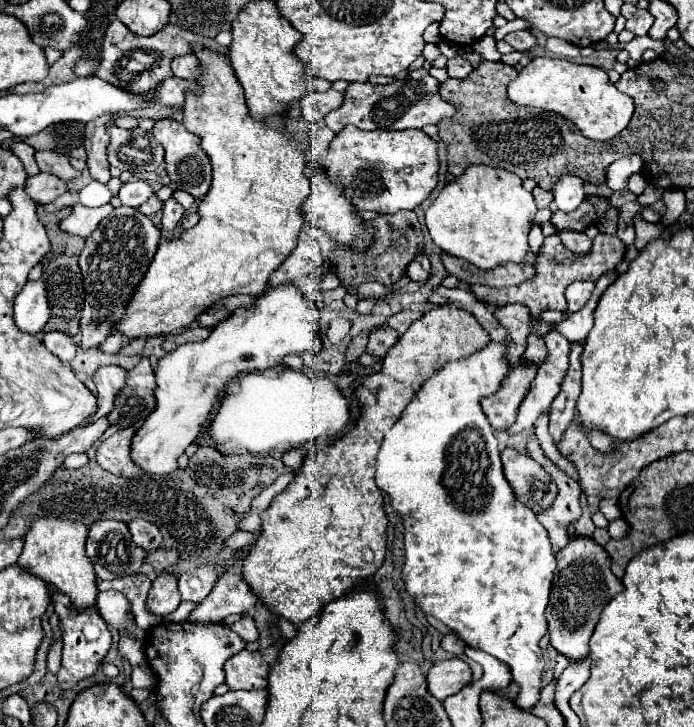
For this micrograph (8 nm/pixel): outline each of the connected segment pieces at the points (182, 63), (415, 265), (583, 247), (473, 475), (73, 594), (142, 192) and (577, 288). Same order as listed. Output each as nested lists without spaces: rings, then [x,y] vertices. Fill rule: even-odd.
[[[191,53],[183,55],[183,57],[175,57],[171,63],[171,69],[173,69],[173,75],[179,79],[195,79],[199,75],[197,59]]]
[[[417,255],[415,261],[407,267],[407,277],[411,281],[427,281],[431,277],[431,263],[427,255]]]
[[[563,231],[559,233],[559,237],[563,239],[563,245],[575,255],[587,255],[587,251],[591,251],[591,239],[585,233]]]
[[[489,343],[485,349],[481,349],[479,353],[461,359],[461,361],[451,361],[445,367],[441,367],[437,373],[433,373],[423,389],[419,389],[419,393],[415,395],[415,399],[405,407],[403,415],[399,417],[399,421],[387,431],[385,441],[377,453],[377,473],[375,473],[375,483],[377,487],[387,493],[391,497],[391,505],[395,507],[395,511],[399,515],[403,515],[405,521],[405,565],[403,565],[403,579],[407,585],[407,591],[411,593],[413,601],[427,613],[433,615],[437,619],[441,619],[459,639],[463,639],[467,645],[475,647],[475,649],[483,649],[485,653],[497,657],[499,661],[507,663],[513,675],[513,681],[519,683],[521,693],[515,699],[515,705],[523,711],[531,711],[531,707],[535,707],[535,703],[539,703],[539,695],[541,695],[541,677],[543,677],[543,653],[539,649],[539,639],[547,633],[547,621],[545,621],[545,607],[549,601],[549,591],[551,591],[551,581],[553,581],[553,571],[555,571],[555,553],[549,541],[549,535],[545,531],[545,527],[541,527],[541,523],[537,521],[535,513],[525,507],[521,501],[515,499],[507,479],[503,477],[503,469],[501,469],[501,459],[499,459],[499,449],[497,449],[497,439],[493,435],[491,425],[487,423],[481,407],[479,407],[479,399],[485,395],[491,395],[497,391],[497,387],[501,385],[501,381],[507,377],[507,373],[511,371],[511,365],[505,363],[503,359],[505,353],[505,345],[503,343]]]
[[[41,517],[31,519],[31,527],[25,535],[23,553],[17,559],[17,565],[29,567],[31,573],[45,579],[47,583],[55,585],[59,591],[71,597],[75,607],[93,607],[95,605],[95,571],[91,561],[85,555],[85,541],[87,541],[87,527],[79,521],[71,519],[55,519],[55,517]]]
[[[129,181],[129,183],[121,185],[121,191],[119,191],[117,197],[121,199],[121,205],[139,207],[151,195],[153,195],[153,189],[151,189],[151,185],[147,181]]]
[[[589,281],[571,283],[571,285],[565,289],[565,299],[567,299],[567,303],[573,303],[573,305],[569,305],[569,311],[581,311],[581,309],[587,305],[593,287],[595,287],[595,283],[589,283]]]

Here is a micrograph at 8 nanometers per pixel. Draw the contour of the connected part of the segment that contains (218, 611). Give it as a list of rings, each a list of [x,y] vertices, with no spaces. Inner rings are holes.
[[[225,573],[209,597],[199,602],[189,615],[189,621],[197,623],[219,623],[227,615],[243,613],[255,607],[257,599],[245,581],[235,573]]]

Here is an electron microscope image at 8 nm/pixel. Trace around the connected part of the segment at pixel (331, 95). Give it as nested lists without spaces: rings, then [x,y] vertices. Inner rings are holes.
[[[329,89],[325,93],[307,93],[299,99],[299,105],[303,109],[303,117],[311,123],[319,123],[323,121],[323,117],[337,109],[339,105],[343,103],[343,93],[335,91],[335,89]]]

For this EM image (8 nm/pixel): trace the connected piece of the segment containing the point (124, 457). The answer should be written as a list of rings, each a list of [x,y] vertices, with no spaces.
[[[135,427],[119,429],[99,445],[97,463],[105,471],[121,477],[139,477],[143,473],[129,459],[129,445],[131,445],[133,433],[135,433]]]

